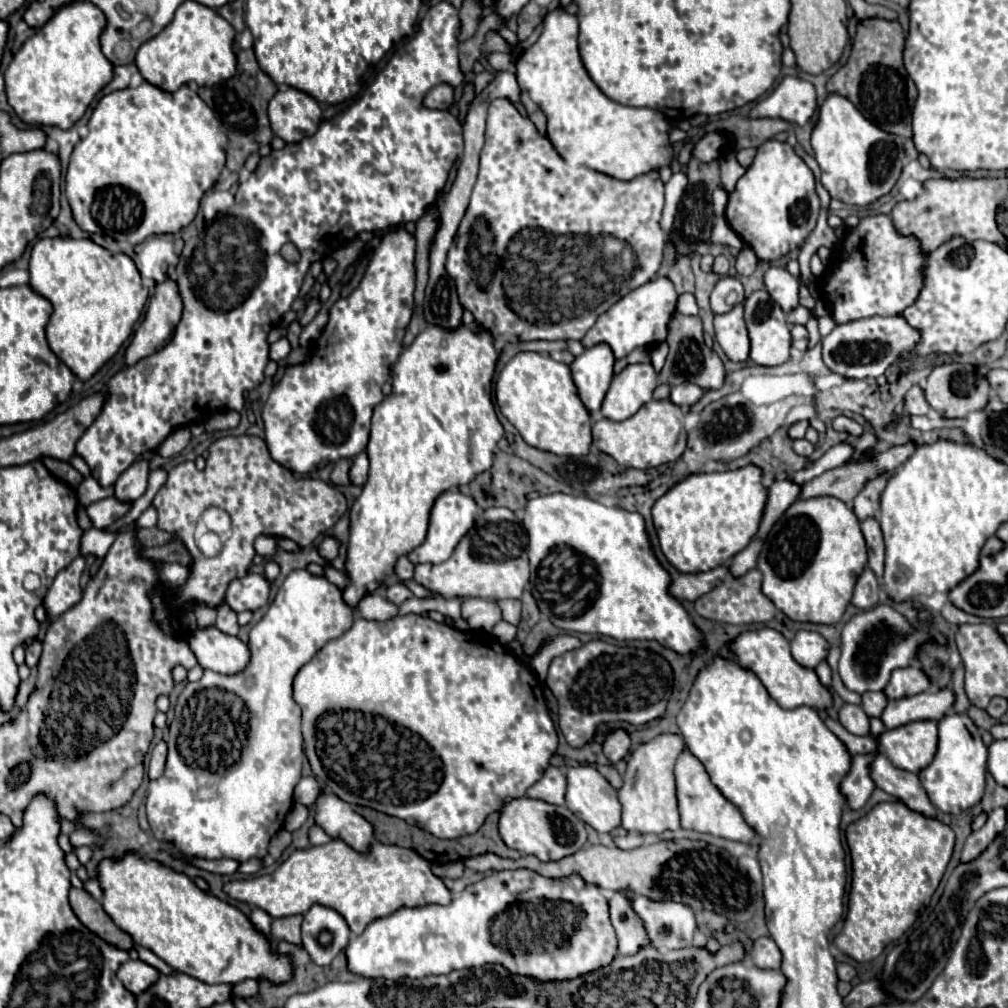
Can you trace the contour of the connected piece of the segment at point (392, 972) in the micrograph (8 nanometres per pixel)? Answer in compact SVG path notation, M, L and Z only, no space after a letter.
M529 869L495 871L465 889L461 899L477 899L477 911L473 911L473 923L467 929L433 929L431 905L421 909L399 909L387 917L375 919L367 929L349 941L345 955L347 967L353 975L365 979L421 979L429 975L445 975L453 969L473 969L485 963L501 963L505 969L517 975L531 975L533 979L573 979L601 965L607 965L617 955L617 937L609 919L609 903L601 889L581 881L581 877L547 879L531 873Z

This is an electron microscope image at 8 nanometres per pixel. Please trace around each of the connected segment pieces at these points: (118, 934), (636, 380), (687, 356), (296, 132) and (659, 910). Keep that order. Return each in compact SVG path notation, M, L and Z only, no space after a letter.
M71 889L69 901L71 901L73 913L77 915L77 919L91 933L95 933L97 937L101 937L103 941L107 941L109 945L113 945L117 949L123 949L123 951L133 949L133 939L109 919L109 915L101 909L101 903L95 901L93 897L89 897L89 893L85 893L85 889Z
M627 365L613 377L603 399L601 413L611 421L625 421L635 415L641 405L653 399L653 389L659 385L653 365Z
M681 313L673 315L673 321L669 323L669 361L665 363L665 369L659 373L659 381L667 385L681 385L681 383L695 383L703 391L721 389L725 381L725 367L719 355L709 349L703 341L703 327L699 317L687 317Z
M281 87L269 103L271 129L285 143L313 135L321 123L319 103L293 87Z
M629 895L631 909L641 919L651 947L683 949L693 943L695 915L687 905L675 901L649 901L641 895Z

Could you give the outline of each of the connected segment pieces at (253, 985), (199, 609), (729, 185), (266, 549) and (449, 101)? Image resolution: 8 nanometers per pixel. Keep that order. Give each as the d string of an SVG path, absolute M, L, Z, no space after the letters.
M245 979L241 983L237 983L233 987L233 995L241 995L241 997L253 997L257 1001L261 1001L261 993L259 993L259 981L255 979Z
M197 605L195 607L195 619L197 619L197 629L207 629L215 623L217 611L209 609L207 605Z
M735 151L725 153L725 155L721 157L719 165L721 165L721 183L723 183L725 191L731 193L731 191L735 189L737 181L745 175L745 167L739 165L739 161L737 161L737 153L735 153Z
M261 535L255 539L255 551L265 557L265 559L271 559L277 551L277 539L275 537L269 537L269 535Z
M441 83L437 87L433 87L427 97L425 97L425 105L429 109L449 109L453 105L453 85Z

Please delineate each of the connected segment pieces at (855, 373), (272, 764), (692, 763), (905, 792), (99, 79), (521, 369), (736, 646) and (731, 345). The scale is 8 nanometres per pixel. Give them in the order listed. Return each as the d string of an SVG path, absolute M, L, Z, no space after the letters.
M867 317L859 321L851 321L845 325L837 325L827 337L823 337L823 363L833 371L847 379L865 379L879 377L885 369L897 363L901 353L909 353L917 343L917 333L905 325L903 317Z
M295 569L285 577L285 581L281 585L281 593L277 591L277 595L275 595L273 603L269 605L267 613L263 615L263 619L249 633L249 645L253 649L253 661L249 663L249 667L243 673L237 673L237 675L221 675L221 673L205 671L203 677L197 683L187 683L185 691L181 691L181 695L177 699L175 717L169 725L169 735L167 735L169 755L167 755L165 773L163 773L163 777L153 779L149 783L147 819L149 819L149 825L151 825L151 831L153 831L155 839L159 839L163 843L171 843L179 853L183 853L185 857L191 857L191 859L235 859L235 861L243 863L243 861L249 861L251 857L265 857L271 837L277 831L283 829L285 815L293 805L293 789L301 779L301 765L303 765L303 757L305 757L303 741L301 741L301 709L293 701L293 677L297 675L297 671L305 663L309 663L313 659L313 655L327 641L331 641L335 637L341 637L341 633L345 633L345 629L349 629L351 623L353 623L353 609L345 605L337 585L329 583L327 577L311 575L307 569Z
M681 751L677 763L675 763L675 779L677 779L677 801L679 801L679 813L681 813L681 829L691 829L699 833L709 833L715 837L731 839L749 845L757 833L753 827L749 827L741 815L741 811L723 797L723 793L711 783L703 763L689 751Z
M877 749L877 755L871 761L869 769L875 787L899 797L909 809L925 813L927 817L935 817L935 809L915 773L897 769L881 749Z
M91 1L59 9L13 57L5 71L7 103L27 125L71 129L83 117L95 95L113 79L113 65L101 53L99 35L105 15Z
M535 351L517 353L499 373L495 399L499 411L521 433L527 445L565 457L579 457L589 453L591 417L577 397L577 387L565 363Z
M759 629L759 631L747 631L741 633L733 643L731 649L737 653L737 659L743 667L755 671L761 679L761 683L767 687L769 695L779 703L779 707L783 709L795 709L801 705L813 707L817 711L825 711L827 707L831 707L833 703L833 695L829 691L829 687L825 687L817 673L813 669L801 667L789 651L789 641L775 629Z
M735 305L731 311L715 315L715 341L731 361L749 359L749 335L743 319L743 305Z

